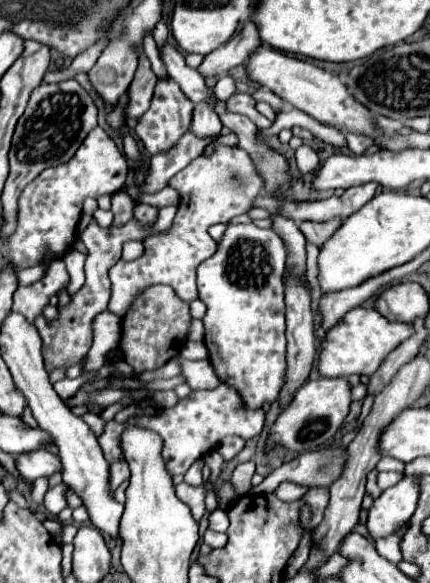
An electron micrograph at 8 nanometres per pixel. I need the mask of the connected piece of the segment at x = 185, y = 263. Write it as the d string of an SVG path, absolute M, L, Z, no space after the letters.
M217 145L211 155L199 155L183 171L171 177L167 185L179 193L177 215L173 219L169 233L147 237L143 241L145 253L139 259L135 261L119 259L109 271L111 279L109 311L119 313L121 317L125 315L125 309L131 305L133 297L141 289L155 283L173 287L177 297L181 297L183 301L195 299L197 297L195 269L199 263L209 259L217 249L217 243L211 239L207 229L215 223L229 223L233 217L245 215L253 207L255 199L261 195L263 179L243 149Z

